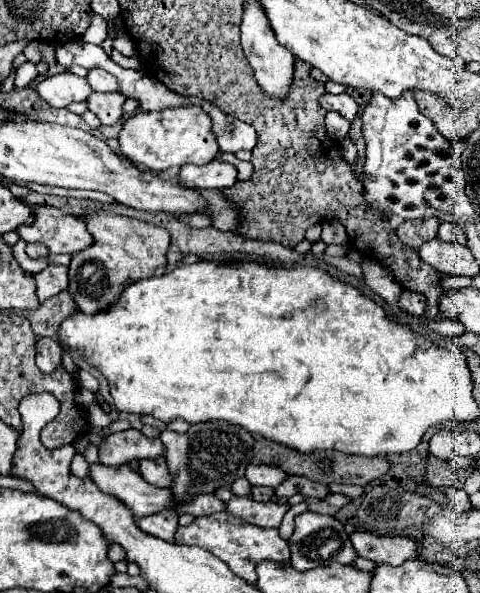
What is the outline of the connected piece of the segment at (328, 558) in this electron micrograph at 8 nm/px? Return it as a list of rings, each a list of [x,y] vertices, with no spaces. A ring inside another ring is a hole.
[[[305,511],[295,517],[295,531],[289,539],[289,547],[291,547],[291,565],[299,571],[307,571],[319,565],[329,565],[329,563],[349,565],[357,557],[351,545],[351,539],[345,533],[343,523],[335,517],[313,513],[313,511]]]

